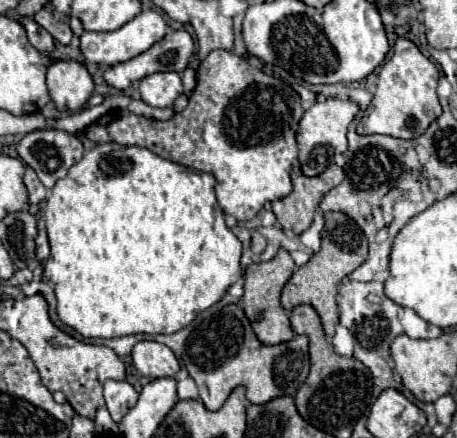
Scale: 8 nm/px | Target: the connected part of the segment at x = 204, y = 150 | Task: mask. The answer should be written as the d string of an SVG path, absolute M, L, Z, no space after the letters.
M212 50L200 64L198 64L198 70L196 70L196 88L192 92L192 96L188 98L188 106L174 114L174 118L170 120L154 120L154 118L144 118L144 116L138 116L138 114L132 114L132 112L126 112L126 110L112 110L108 114L104 114L102 118L98 118L94 124L90 124L84 134L88 140L92 142L116 142L116 144L122 144L122 146L144 146L148 150L152 150L154 154L166 158L166 160L172 160L176 164L182 164L186 168L192 168L192 170L200 170L200 172L210 172L214 174L216 178L216 198L218 198L218 204L220 208L224 210L224 214L232 214L236 220L252 220L260 208L266 204L266 202L274 202L274 200L280 200L284 196L288 196L292 192L292 182L290 182L290 170L292 170L292 160L298 156L298 146L296 146L296 130L298 130L298 122L302 118L304 110L302 110L302 100L298 96L298 92L294 92L286 82L274 78L274 76L268 76L264 74L262 70L258 68L252 68L242 56L236 56L234 52L228 52L228 50Z

